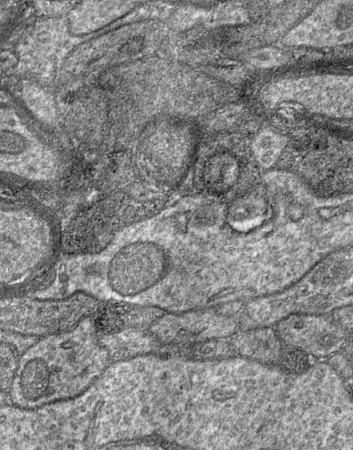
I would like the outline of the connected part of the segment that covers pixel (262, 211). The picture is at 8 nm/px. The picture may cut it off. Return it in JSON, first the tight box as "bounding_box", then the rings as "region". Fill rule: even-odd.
{"bounding_box":[225,183,272,233],"region":[[[261,183],[256,185],[255,190],[228,202],[225,224],[229,225],[231,230],[246,229],[247,233],[265,226],[272,218],[271,205],[267,204],[267,199],[266,187]],[[258,188],[261,190],[261,198],[258,198]]]}

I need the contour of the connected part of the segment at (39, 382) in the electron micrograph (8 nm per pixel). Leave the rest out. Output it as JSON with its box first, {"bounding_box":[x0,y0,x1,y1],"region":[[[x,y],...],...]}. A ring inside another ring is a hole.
{"bounding_box":[7,316,110,409],"region":[[[84,316],[70,330],[41,337],[18,357],[17,369],[7,391],[7,402],[35,409],[82,393],[110,363],[108,350],[98,341],[95,317]]]}

